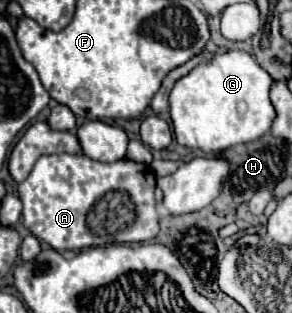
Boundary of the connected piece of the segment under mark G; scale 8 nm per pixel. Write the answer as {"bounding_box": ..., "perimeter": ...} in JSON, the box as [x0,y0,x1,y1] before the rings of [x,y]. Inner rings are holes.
{"bounding_box":[169,49,275,153],"perimeter":[[[225,49],[217,51],[215,57],[199,63],[195,69],[191,69],[185,77],[181,77],[175,87],[169,93],[169,109],[171,109],[171,123],[175,131],[175,139],[183,147],[201,149],[205,153],[217,153],[223,149],[229,149],[233,145],[249,143],[253,139],[259,139],[263,133],[271,129],[271,123],[275,119],[275,109],[269,101],[269,85],[271,75],[261,69],[253,55],[239,49]]]}

